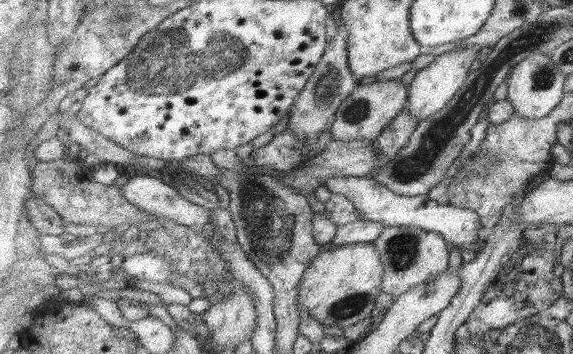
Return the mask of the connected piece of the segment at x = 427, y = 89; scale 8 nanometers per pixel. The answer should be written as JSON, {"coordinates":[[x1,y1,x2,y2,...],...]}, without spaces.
{"coordinates":[[479,47,459,49,447,52,437,57,437,59,425,69,415,75,409,84,409,103,407,108,414,116,418,116,418,123,422,120,430,119,430,116,443,111,450,101,459,93,459,90,466,84,466,80,471,73,472,63,479,59,483,50]]}

